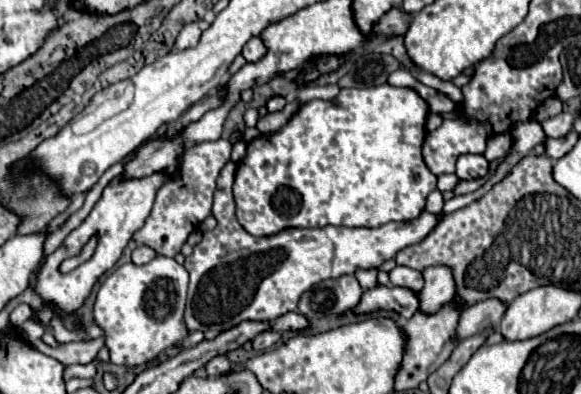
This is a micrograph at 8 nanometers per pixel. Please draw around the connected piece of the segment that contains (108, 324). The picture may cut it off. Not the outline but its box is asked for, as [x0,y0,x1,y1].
[93,255,189,365]

